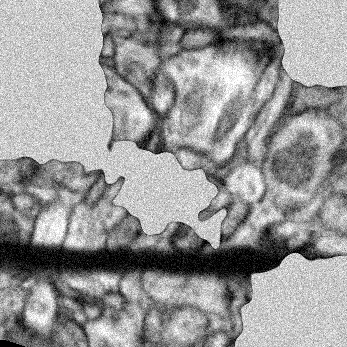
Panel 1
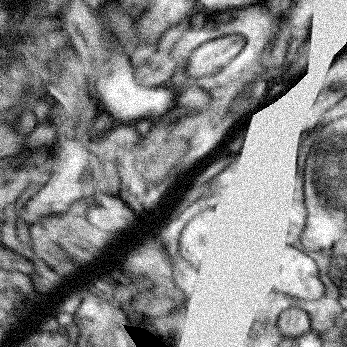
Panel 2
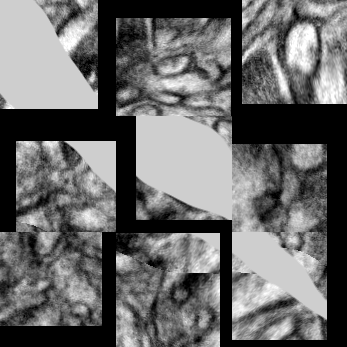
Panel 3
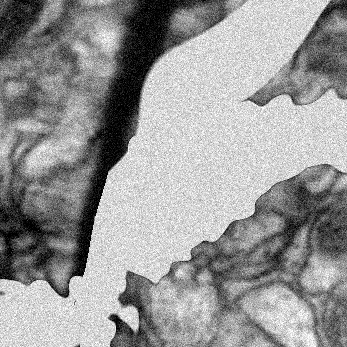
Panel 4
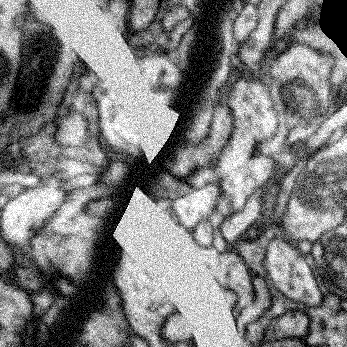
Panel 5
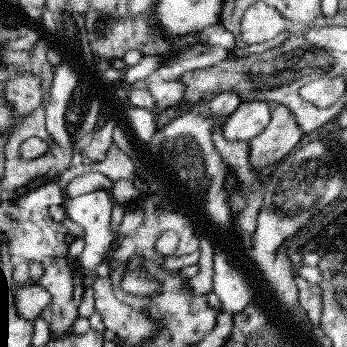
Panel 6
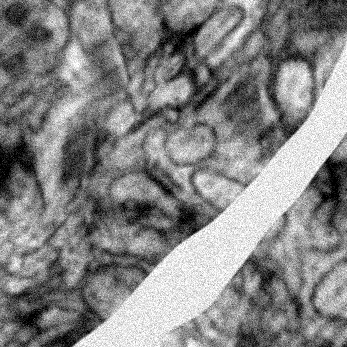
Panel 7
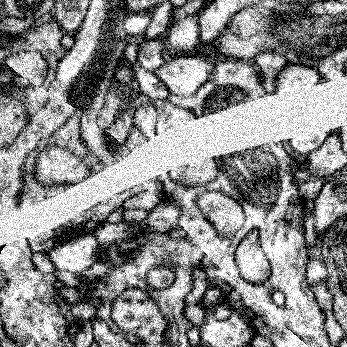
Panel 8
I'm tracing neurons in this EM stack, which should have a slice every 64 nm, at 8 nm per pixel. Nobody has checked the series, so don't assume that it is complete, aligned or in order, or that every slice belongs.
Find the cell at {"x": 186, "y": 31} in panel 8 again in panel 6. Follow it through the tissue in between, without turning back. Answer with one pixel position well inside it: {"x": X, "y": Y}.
{"x": 141, "y": 99}

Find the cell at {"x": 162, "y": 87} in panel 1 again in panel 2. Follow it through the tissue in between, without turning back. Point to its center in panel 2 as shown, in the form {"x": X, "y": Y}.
{"x": 154, "y": 70}

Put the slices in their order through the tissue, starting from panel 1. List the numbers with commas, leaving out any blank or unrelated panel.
1, 5, 4, 2, 7, 3, 6, 8

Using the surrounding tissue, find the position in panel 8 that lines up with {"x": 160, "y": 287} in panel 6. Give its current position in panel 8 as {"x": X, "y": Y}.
{"x": 155, "y": 324}

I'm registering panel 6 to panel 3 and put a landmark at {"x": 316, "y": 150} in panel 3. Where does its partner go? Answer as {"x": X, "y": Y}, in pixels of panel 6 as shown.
{"x": 288, "y": 133}

